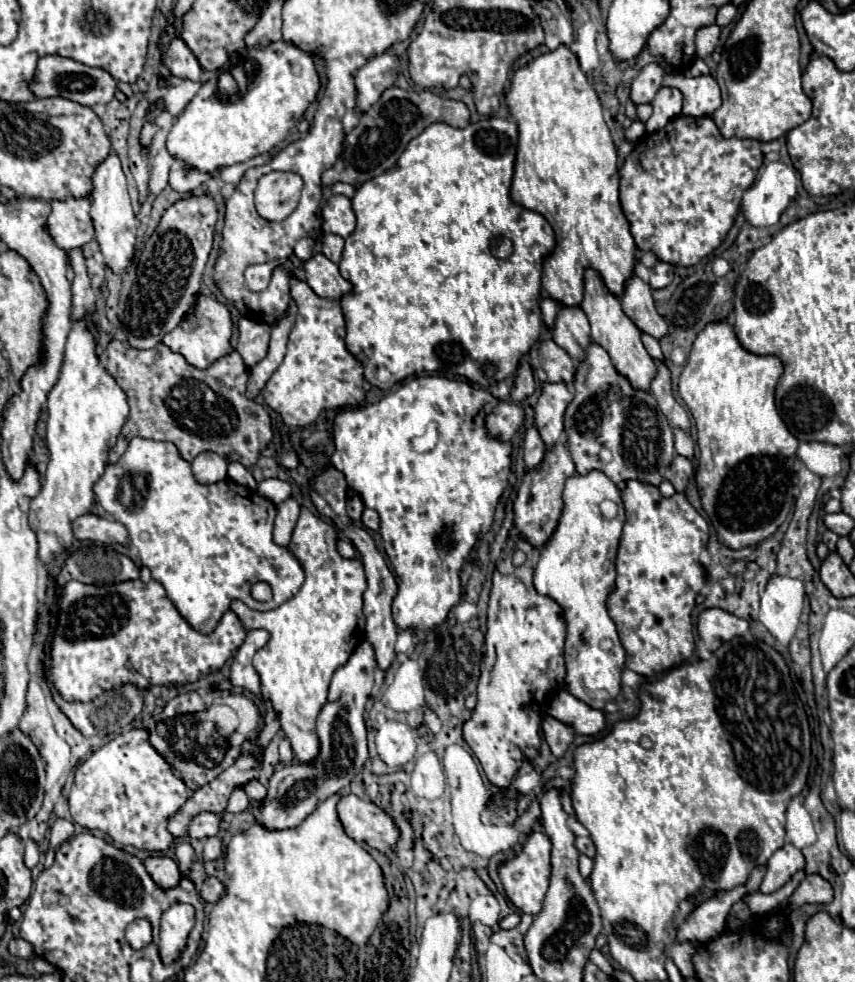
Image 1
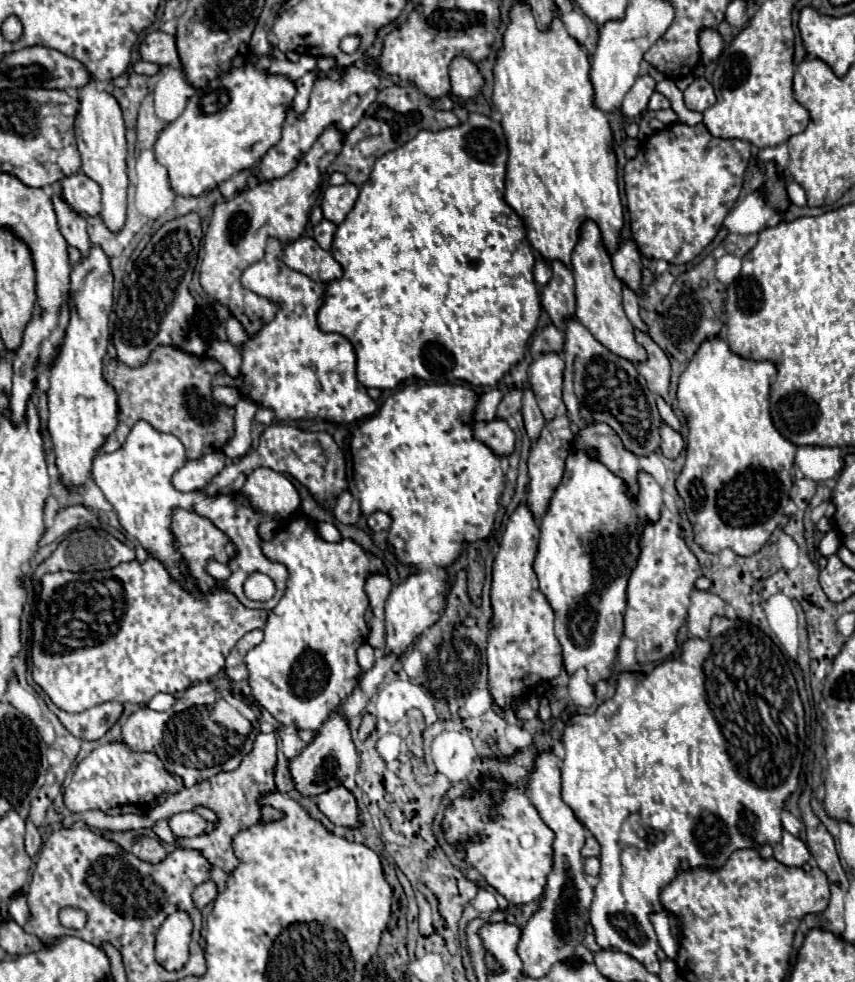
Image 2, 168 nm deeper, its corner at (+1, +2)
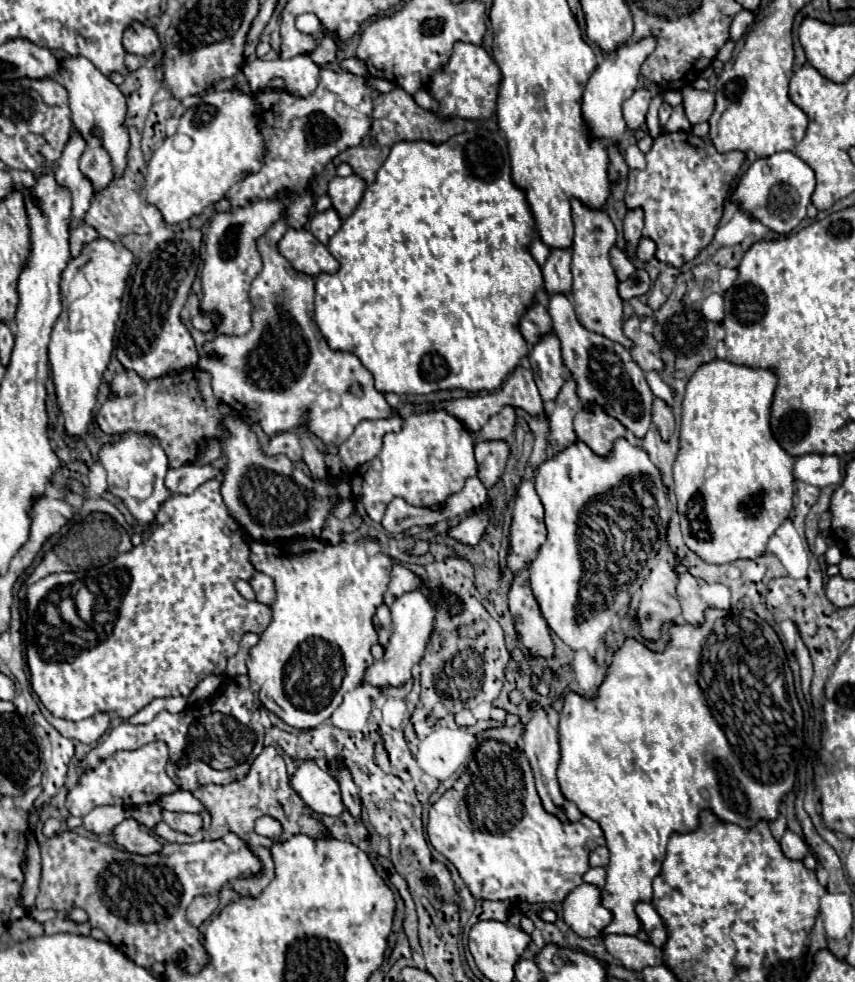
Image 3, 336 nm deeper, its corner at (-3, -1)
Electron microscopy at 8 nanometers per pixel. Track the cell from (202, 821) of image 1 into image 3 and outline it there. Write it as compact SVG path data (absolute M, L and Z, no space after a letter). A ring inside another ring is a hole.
M162 810L162 818L168 826L186 834L194 834L202 828L202 818L198 814L176 814L176 812Z

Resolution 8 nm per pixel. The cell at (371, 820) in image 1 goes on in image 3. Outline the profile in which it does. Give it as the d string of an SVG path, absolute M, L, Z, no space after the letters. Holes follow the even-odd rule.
M308 758L296 764L290 786L316 814L340 816L344 812L344 804L340 802L340 786L334 774L322 770L316 762Z

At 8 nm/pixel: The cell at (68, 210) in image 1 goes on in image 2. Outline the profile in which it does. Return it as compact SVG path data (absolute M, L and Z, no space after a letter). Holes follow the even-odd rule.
M76 173L62 181L62 199L82 217L100 215L100 187L88 181L84 173Z

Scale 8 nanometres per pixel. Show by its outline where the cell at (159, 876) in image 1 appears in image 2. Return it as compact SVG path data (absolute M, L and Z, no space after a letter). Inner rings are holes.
M140 837L134 845L132 845L132 853L136 853L136 857L140 857L146 863L162 863L168 857L168 851L160 845L160 841L156 839L148 839L148 837Z

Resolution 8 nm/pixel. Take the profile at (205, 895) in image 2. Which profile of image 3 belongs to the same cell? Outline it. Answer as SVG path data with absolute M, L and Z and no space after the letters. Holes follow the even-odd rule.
M196 896L196 900L186 910L186 920L192 926L200 926L214 914L216 908L218 908L218 896Z

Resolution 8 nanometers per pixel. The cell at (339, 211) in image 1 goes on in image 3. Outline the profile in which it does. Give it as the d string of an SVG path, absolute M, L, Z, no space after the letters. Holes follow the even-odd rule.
M350 174L346 178L334 176L328 182L328 194L332 198L332 206L340 212L340 218L348 218L352 214L364 194L364 188L366 182L356 174Z

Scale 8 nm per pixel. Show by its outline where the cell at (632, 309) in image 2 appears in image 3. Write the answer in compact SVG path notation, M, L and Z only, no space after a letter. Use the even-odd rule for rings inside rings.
M616 246L610 250L610 262L612 262L612 268L616 270L618 280L626 280L626 278L630 278L630 274L636 270L634 264L632 264L632 260L628 258L628 254L626 254L624 250L616 248Z

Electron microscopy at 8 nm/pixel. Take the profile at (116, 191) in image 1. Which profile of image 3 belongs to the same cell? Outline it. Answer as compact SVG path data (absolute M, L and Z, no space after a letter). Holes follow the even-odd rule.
M66 56L60 60L58 78L62 86L68 90L70 98L70 110L72 110L72 122L80 132L84 132L84 138L92 134L92 128L100 128L102 132L102 144L108 150L114 166L114 174L122 174L126 164L126 152L130 146L128 132L124 128L124 112L126 112L126 100L124 94L118 90L116 84L108 80L90 60L84 56Z

